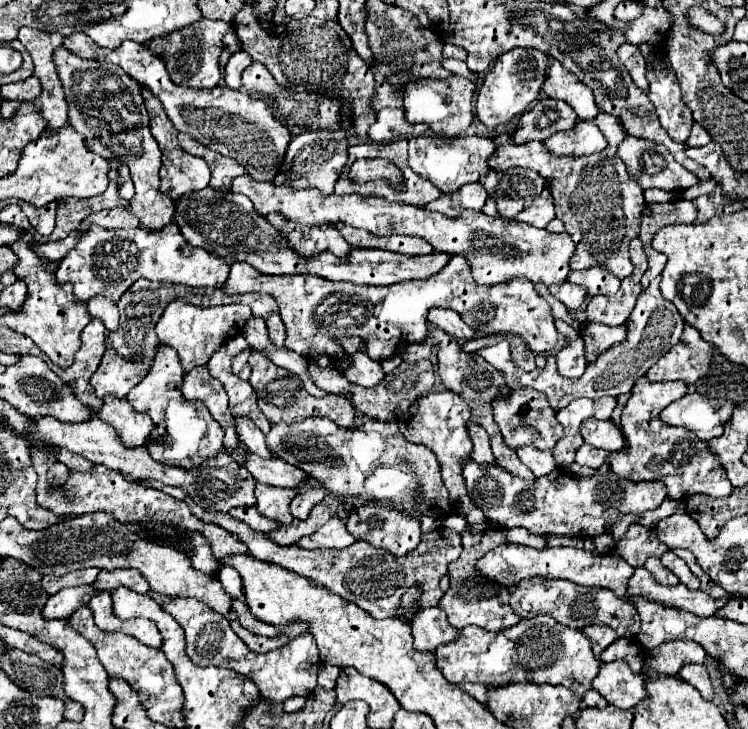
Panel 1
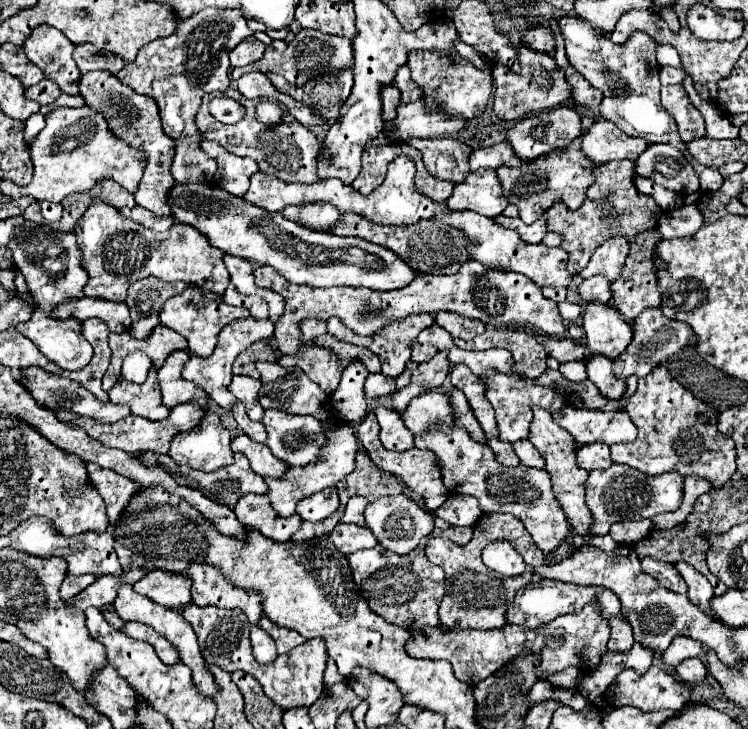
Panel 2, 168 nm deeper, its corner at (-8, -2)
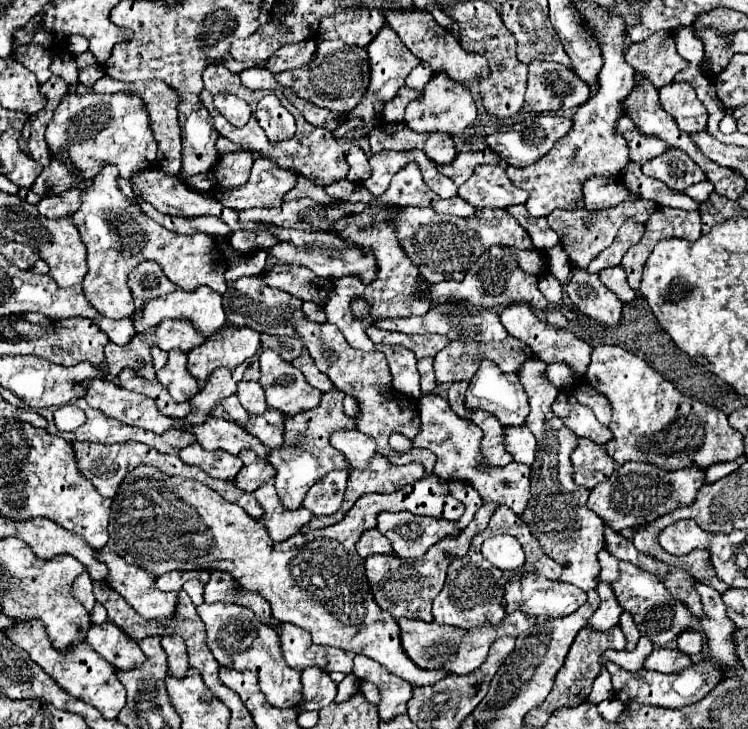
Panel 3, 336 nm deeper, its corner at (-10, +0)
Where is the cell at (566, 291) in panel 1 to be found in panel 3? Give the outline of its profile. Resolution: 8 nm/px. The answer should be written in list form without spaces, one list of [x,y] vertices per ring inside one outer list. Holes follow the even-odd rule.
[[[613,266],[613,268],[601,270],[599,278],[621,302],[629,302],[629,300],[635,298],[635,292],[627,286],[627,278],[625,278],[621,266]]]

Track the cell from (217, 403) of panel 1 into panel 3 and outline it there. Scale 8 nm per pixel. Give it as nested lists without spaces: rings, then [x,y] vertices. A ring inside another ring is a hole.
[[[225,324],[215,338],[205,340],[187,356],[187,370],[199,380],[207,382],[215,368],[235,368],[259,350],[259,332],[249,326]]]

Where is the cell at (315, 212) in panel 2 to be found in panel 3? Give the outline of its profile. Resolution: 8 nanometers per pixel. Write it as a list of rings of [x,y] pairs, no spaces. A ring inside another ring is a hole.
[[[303,176],[299,178],[297,186],[285,194],[285,200],[297,200],[297,198],[313,198],[315,202],[331,202],[333,200],[331,196],[327,196],[323,192],[323,188],[319,188],[317,184],[313,184],[311,180],[307,180]]]

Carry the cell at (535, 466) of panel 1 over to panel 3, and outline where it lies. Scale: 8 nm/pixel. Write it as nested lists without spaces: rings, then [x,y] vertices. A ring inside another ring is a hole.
[[[525,426],[521,428],[505,428],[505,446],[515,462],[531,466],[535,460],[535,436]]]

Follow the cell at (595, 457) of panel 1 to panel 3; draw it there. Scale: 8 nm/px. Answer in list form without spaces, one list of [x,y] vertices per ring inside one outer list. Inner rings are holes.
[[[587,438],[579,440],[575,452],[571,454],[571,462],[575,466],[575,482],[587,486],[589,490],[609,478],[615,470],[615,462],[607,450]]]

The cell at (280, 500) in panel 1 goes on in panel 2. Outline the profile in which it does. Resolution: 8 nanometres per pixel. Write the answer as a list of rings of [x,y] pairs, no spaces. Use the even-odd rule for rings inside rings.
[[[339,422],[333,430],[325,432],[327,436],[327,444],[325,448],[321,448],[321,456],[319,462],[315,464],[307,464],[307,466],[299,466],[293,468],[289,466],[289,472],[285,472],[285,476],[281,476],[281,480],[271,480],[267,478],[267,486],[269,492],[267,496],[271,498],[271,504],[275,508],[275,512],[283,518],[289,518],[295,514],[295,504],[303,498],[307,498],[309,494],[315,494],[323,488],[335,486],[339,480],[343,480],[347,474],[353,472],[355,468],[355,452],[357,452],[357,440],[355,440],[355,432],[347,422]]]

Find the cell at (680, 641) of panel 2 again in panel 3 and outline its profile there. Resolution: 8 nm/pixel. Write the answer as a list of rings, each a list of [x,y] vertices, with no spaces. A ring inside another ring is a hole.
[[[685,630],[677,638],[677,648],[679,648],[679,652],[689,654],[689,656],[699,654],[703,648],[703,636],[697,630]]]

